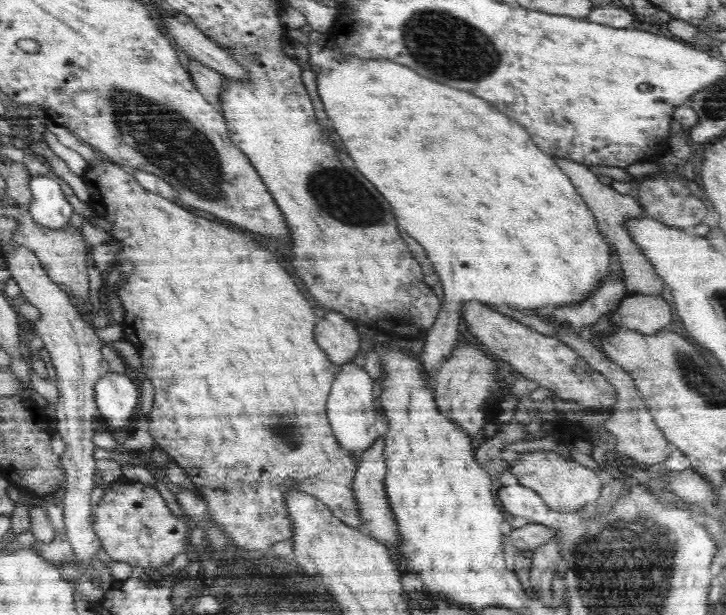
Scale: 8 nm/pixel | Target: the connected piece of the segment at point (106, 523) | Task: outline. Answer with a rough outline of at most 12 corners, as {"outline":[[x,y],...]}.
{"outline":[[119,480],[96,504],[106,554],[147,571],[191,553],[156,488]]}

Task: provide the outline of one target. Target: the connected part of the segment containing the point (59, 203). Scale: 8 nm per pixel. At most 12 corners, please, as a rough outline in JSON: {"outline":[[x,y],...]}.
{"outline":[[58,179],[30,181],[28,212],[45,230],[59,230],[74,213]]}

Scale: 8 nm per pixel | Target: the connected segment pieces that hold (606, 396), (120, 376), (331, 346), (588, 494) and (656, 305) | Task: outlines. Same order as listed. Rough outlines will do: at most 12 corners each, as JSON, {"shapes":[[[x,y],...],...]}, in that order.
{"shapes":[[[477,300],[462,323],[491,357],[590,408],[615,386],[560,340]],[[108,372],[94,388],[99,419],[124,426],[141,386],[131,373]],[[327,310],[315,342],[337,367],[358,358],[361,338],[347,316]],[[522,454],[512,472],[556,512],[594,506],[604,480],[562,456]],[[630,296],[613,310],[620,328],[653,336],[672,322],[660,296]]]}

